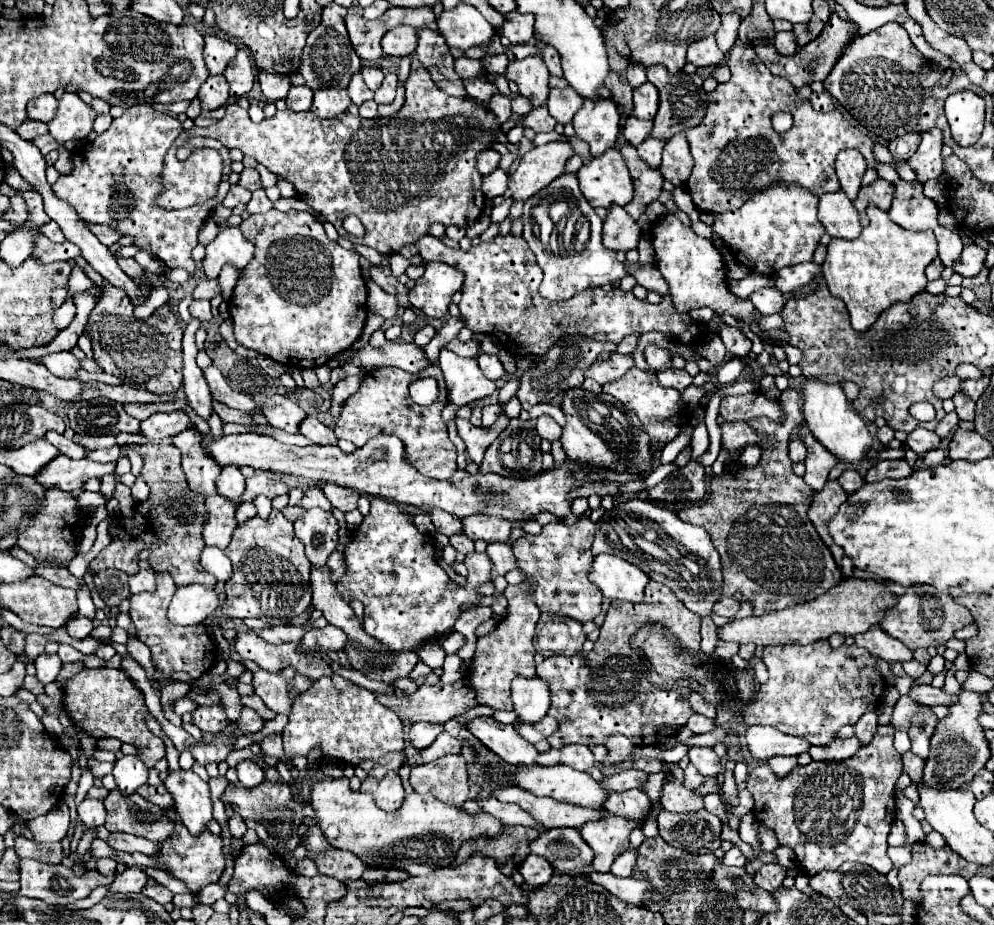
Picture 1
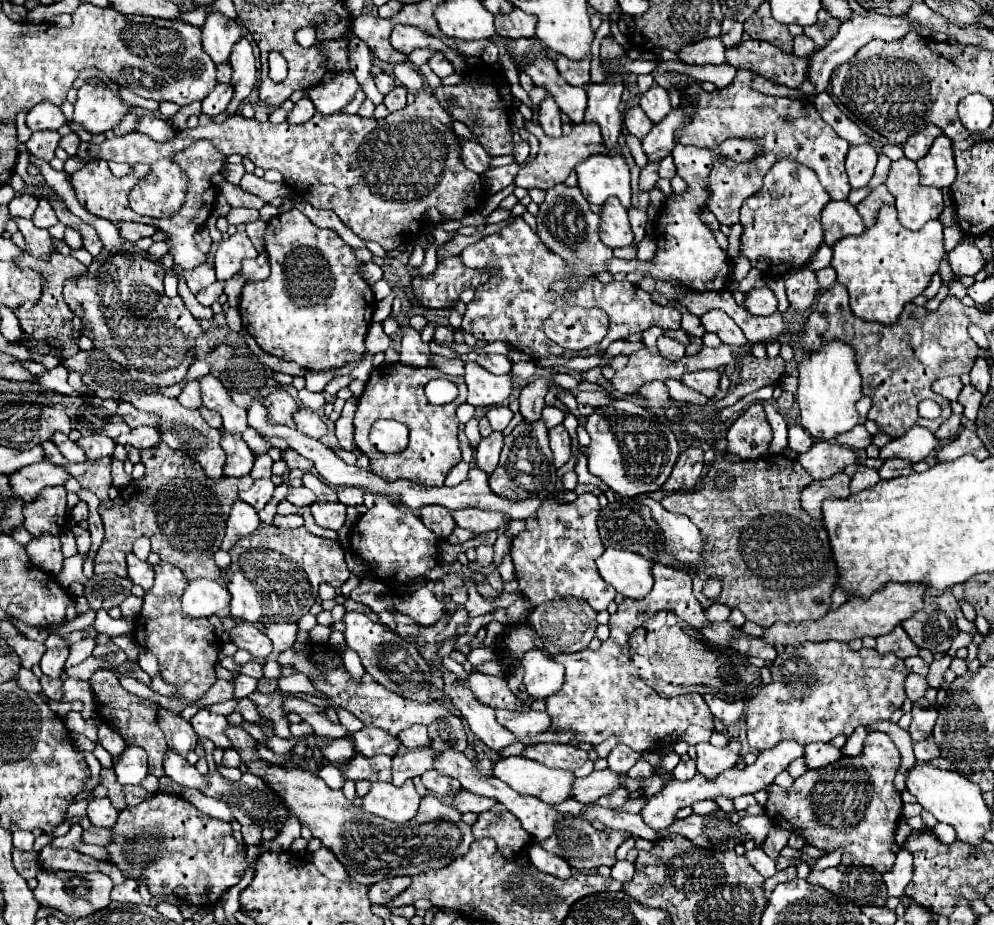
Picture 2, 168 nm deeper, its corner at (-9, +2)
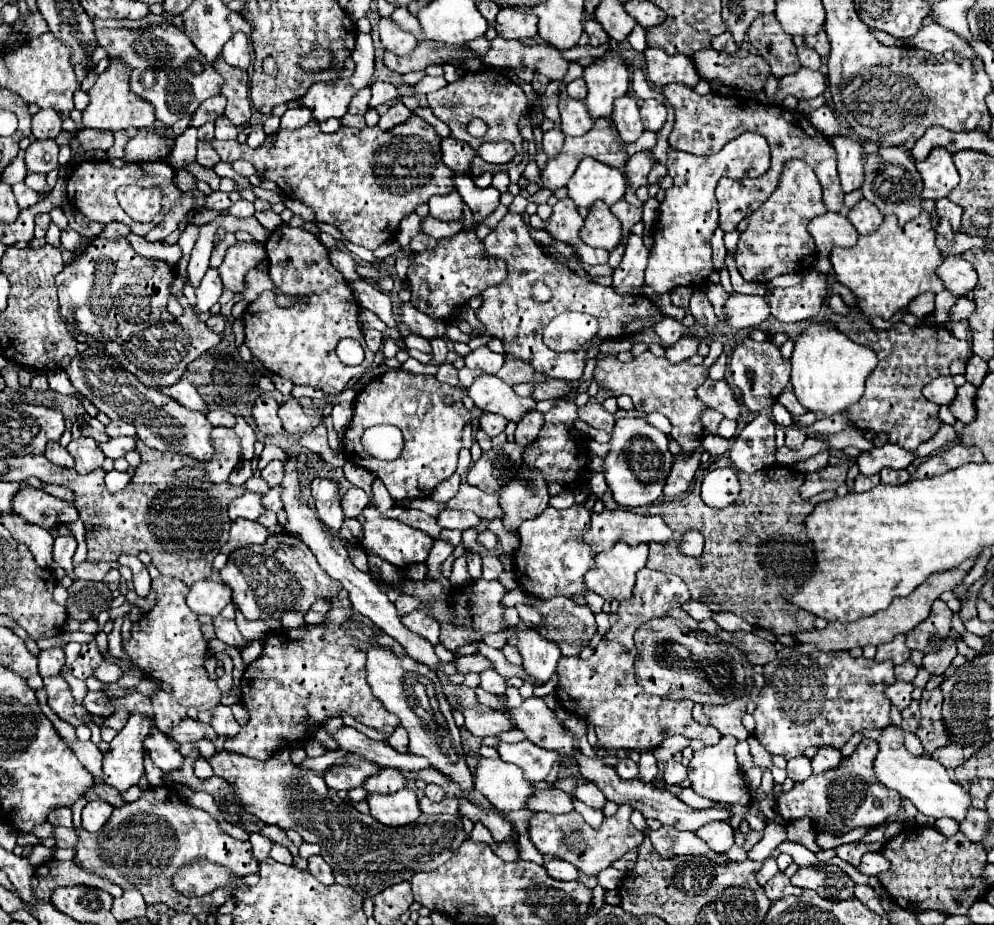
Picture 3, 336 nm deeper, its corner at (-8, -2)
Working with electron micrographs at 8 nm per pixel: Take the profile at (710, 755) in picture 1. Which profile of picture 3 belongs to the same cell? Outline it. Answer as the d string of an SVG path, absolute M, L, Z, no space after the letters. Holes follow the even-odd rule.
M722 736L722 740L716 746L706 746L698 752L694 752L694 758L688 764L688 778L692 782L692 790L704 798L716 800L716 802L732 802L732 804L742 804L746 806L750 802L750 792L744 786L744 774L736 762L734 746L736 738L732 736Z

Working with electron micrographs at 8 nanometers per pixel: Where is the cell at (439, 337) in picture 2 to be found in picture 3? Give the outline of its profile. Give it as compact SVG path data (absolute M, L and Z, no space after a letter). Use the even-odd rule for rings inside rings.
M402 304L400 308L402 322L418 336L424 336L428 340L444 336L446 334L446 324L439 320L434 320L422 312L418 312L412 304Z

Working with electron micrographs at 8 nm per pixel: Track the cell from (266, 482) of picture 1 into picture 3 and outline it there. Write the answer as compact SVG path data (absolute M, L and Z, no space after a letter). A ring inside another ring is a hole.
M246 492L244 496L236 498L228 508L230 520L236 520L236 518L258 520L264 512L266 512L266 508L262 504L262 494L258 494L258 492Z

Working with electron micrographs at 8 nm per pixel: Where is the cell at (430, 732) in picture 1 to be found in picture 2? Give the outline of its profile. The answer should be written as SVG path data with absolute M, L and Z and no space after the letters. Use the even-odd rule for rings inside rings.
M415 724L415 726L409 726L405 732L397 734L397 738L401 738L399 742L405 746L405 748L423 748L429 744L429 736L427 736L427 728L421 726L421 724Z

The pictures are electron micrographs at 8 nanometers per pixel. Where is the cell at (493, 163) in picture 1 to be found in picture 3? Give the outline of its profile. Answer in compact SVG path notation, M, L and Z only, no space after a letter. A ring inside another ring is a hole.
M450 136L442 138L442 160L450 170L468 174L470 162L474 156L476 156L476 152L466 142L460 142Z

